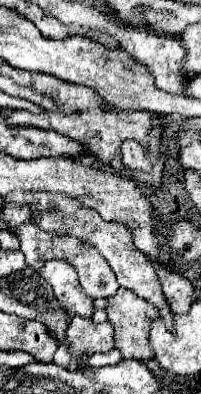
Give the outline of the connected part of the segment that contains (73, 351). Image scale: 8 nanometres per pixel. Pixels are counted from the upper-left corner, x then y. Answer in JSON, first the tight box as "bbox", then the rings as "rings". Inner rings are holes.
{"bbox":[53,316,113,370],"rings":[[[75,316],[67,330],[65,344],[59,344],[53,362],[67,370],[75,370],[77,358],[85,348],[89,348],[89,352],[109,352],[113,346],[113,328],[109,322],[95,324],[87,318]]]}

